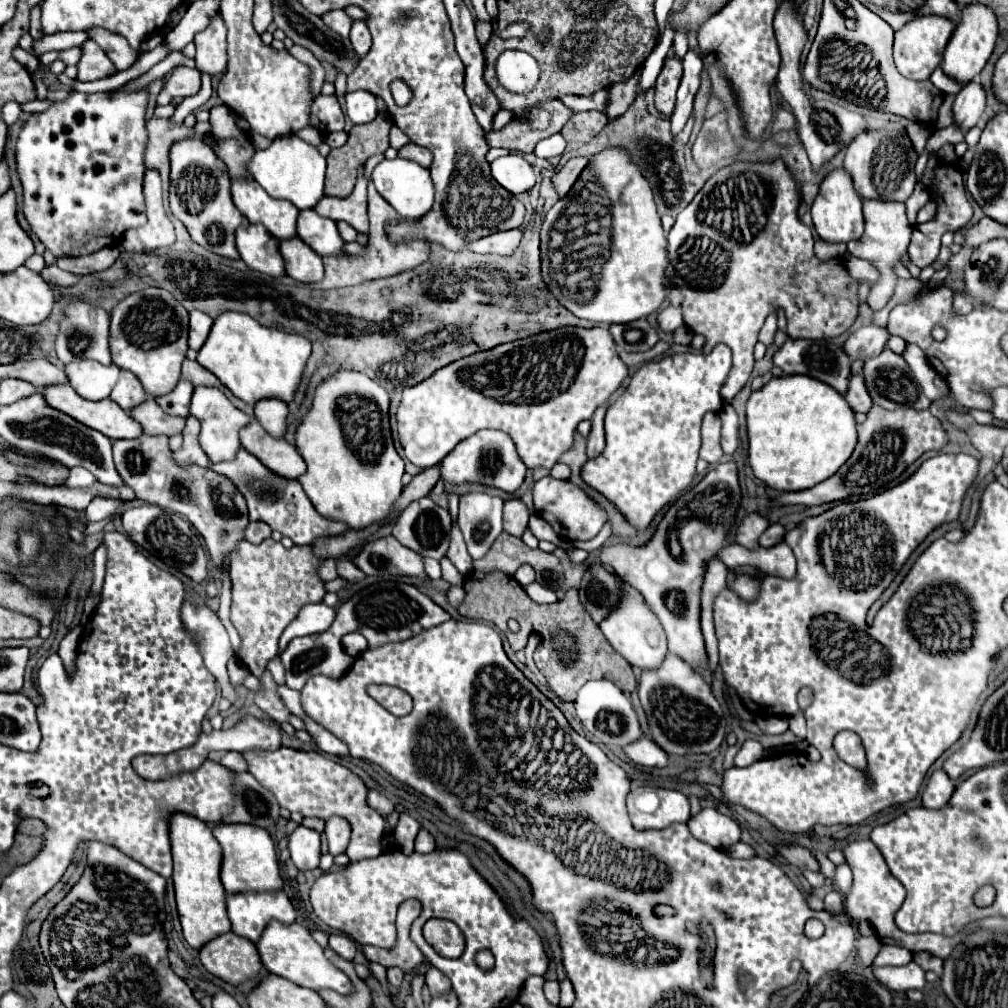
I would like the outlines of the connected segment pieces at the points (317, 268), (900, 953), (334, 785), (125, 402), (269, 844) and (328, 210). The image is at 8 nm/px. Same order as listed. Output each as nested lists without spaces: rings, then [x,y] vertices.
[[[300,237],[280,241],[280,253],[286,265],[286,275],[300,283],[316,283],[324,277],[322,259]]]
[[[881,944],[880,951],[874,959],[872,968],[886,965],[902,966],[908,964],[912,960],[913,953],[907,949],[896,945]]]
[[[280,747],[276,751],[244,751],[242,755],[248,763],[248,771],[276,795],[284,809],[292,813],[296,811],[302,817],[330,819],[332,815],[338,815],[346,819],[352,827],[350,849],[346,849],[350,861],[370,859],[382,853],[380,841],[384,833],[384,819],[368,805],[368,789],[352,771],[316,751],[300,751],[292,747]]]
[[[120,371],[120,379],[112,389],[110,399],[116,401],[122,409],[132,409],[140,405],[146,399],[146,395],[144,389],[140,387],[140,381],[130,371]]]
[[[218,823],[212,829],[212,835],[222,845],[224,861],[222,861],[222,885],[226,893],[240,893],[240,891],[276,891],[282,889],[280,867],[276,859],[274,841],[270,839],[268,831],[256,825],[228,825]]]
[[[364,165],[359,168],[356,187],[348,199],[324,197],[316,205],[316,213],[332,221],[346,221],[358,233],[368,233],[368,213],[366,213],[366,185],[368,179],[364,174]]]

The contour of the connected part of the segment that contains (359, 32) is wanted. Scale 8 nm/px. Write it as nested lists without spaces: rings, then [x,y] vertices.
[[[354,21],[352,31],[350,31],[350,41],[352,41],[354,53],[356,53],[358,59],[362,59],[370,51],[372,39],[370,39],[370,31],[368,31],[364,21]]]

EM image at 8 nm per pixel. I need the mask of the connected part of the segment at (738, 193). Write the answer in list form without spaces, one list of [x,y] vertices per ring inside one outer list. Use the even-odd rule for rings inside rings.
[[[780,159],[774,161],[758,161],[758,163],[750,163],[750,161],[736,161],[732,165],[722,167],[720,171],[716,171],[706,183],[704,187],[696,193],[696,197],[692,199],[692,203],[678,215],[674,227],[668,233],[668,255],[670,255],[670,265],[668,265],[668,279],[674,287],[678,287],[684,295],[682,301],[682,313],[684,313],[684,321],[686,325],[694,331],[694,333],[702,333],[706,337],[706,345],[704,345],[704,353],[710,353],[718,343],[724,343],[732,349],[732,359],[734,365],[728,373],[728,379],[724,381],[722,389],[720,389],[720,397],[724,403],[728,403],[742,387],[744,383],[750,379],[752,367],[754,367],[754,345],[758,341],[758,331],[764,325],[764,319],[776,309],[782,307],[786,311],[786,319],[788,319],[788,327],[786,327],[786,335],[788,337],[796,337],[796,339],[830,339],[830,337],[838,337],[846,331],[850,331],[850,327],[854,325],[856,317],[858,317],[858,283],[856,279],[848,273],[844,259],[828,259],[828,261],[820,261],[814,255],[812,249],[812,229],[808,225],[804,225],[798,219],[798,197],[794,197],[794,193],[790,191],[786,195],[786,187],[788,183],[792,183],[792,175],[790,171],[784,167],[784,163]]]

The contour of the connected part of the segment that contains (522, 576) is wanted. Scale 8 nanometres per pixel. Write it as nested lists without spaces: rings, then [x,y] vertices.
[[[522,565],[514,574],[516,581],[522,587],[526,587],[528,583],[534,581],[534,569],[530,565]]]

